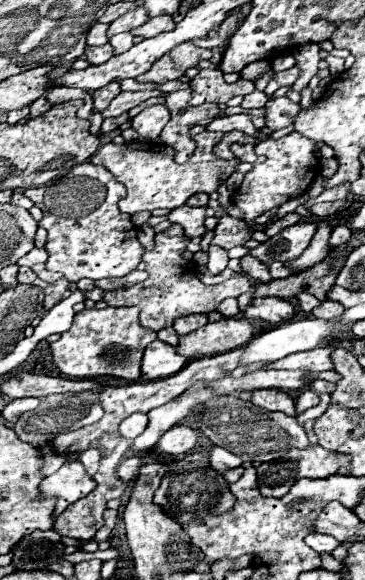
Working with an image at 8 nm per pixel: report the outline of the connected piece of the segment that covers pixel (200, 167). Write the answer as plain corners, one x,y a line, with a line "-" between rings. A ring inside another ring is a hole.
203,132
194,136
196,148
189,162
185,164
175,164
173,160
173,148
169,146
159,146
159,144
149,144
149,142
129,142
129,144
105,144
97,150
95,156
91,156
93,164
101,164
111,174
125,184
127,196
119,202
119,210
127,214
135,214
139,210
155,210
155,208
165,208
165,210
175,210
183,206
193,194
205,192
211,194
219,188
221,176
227,170
227,178
235,172
235,168
241,164
241,160
223,160
213,154
213,146
223,137
221,132

